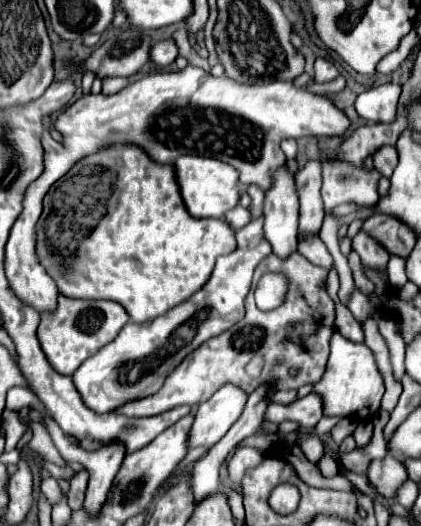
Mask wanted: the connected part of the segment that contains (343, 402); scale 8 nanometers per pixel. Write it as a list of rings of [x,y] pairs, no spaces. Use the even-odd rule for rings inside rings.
[[[335,332],[331,338],[331,356],[327,362],[327,370],[323,378],[313,386],[313,392],[321,394],[321,402],[325,402],[325,416],[369,422],[379,412],[379,404],[385,394],[385,382],[375,364],[373,352],[365,344],[355,344]]]

